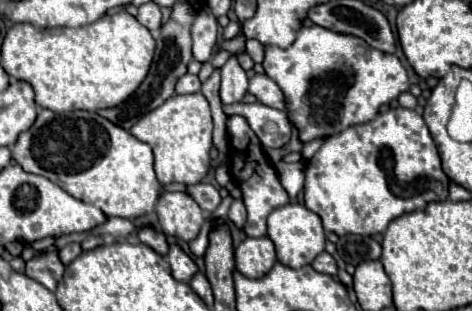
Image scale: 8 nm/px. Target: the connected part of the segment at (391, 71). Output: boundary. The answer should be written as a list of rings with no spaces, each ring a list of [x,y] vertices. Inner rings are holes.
[[[304,26],[290,48],[266,46],[266,74],[282,88],[288,118],[298,126],[300,140],[328,138],[352,124],[376,118],[382,104],[392,102],[410,88],[404,66],[394,54],[366,46],[356,36],[338,34],[322,26]]]

